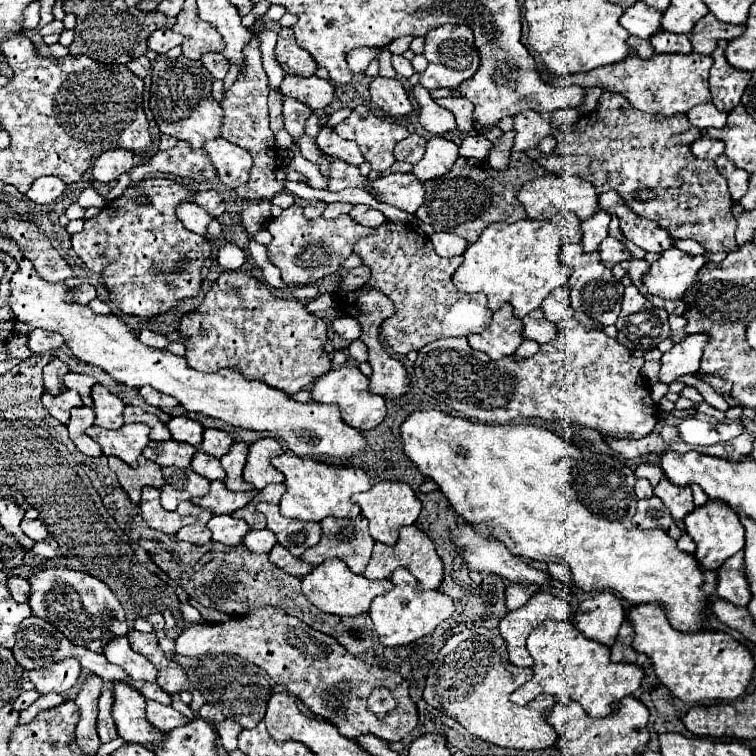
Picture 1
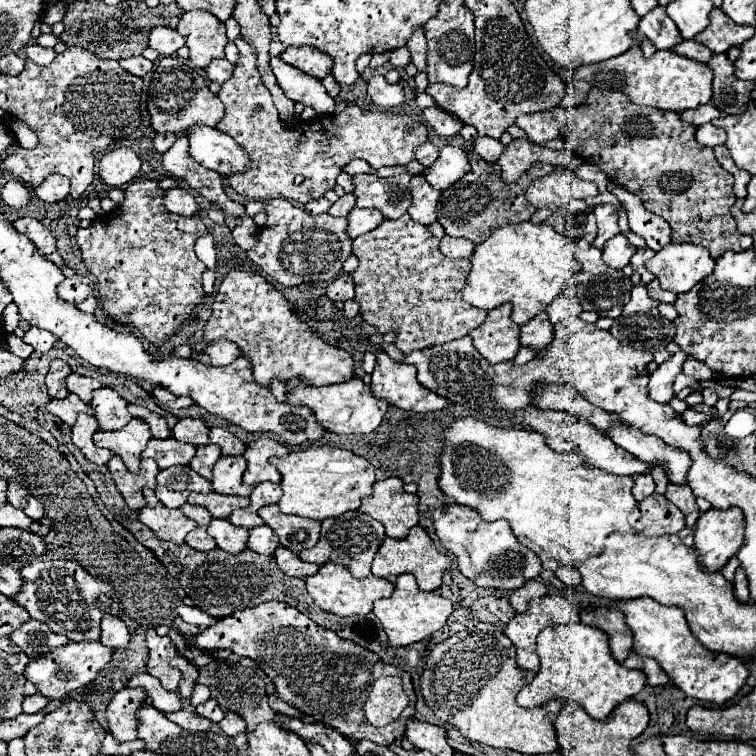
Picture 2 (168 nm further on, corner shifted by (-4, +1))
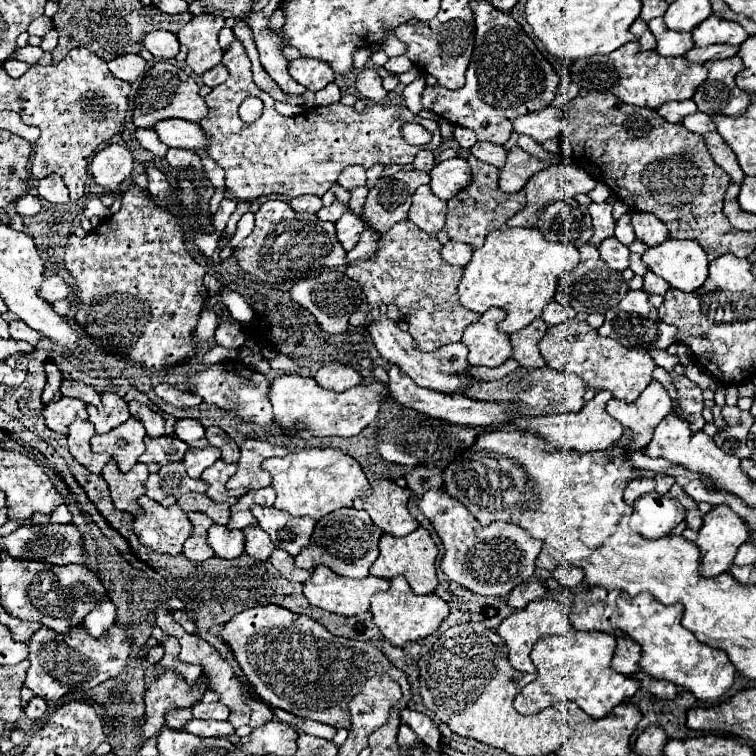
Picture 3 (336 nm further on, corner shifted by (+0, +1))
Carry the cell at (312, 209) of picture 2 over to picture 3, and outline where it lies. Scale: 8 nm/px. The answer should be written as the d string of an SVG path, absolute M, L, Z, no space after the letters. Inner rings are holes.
M315 195L295 197L289 201L289 205L295 209L295 213L317 213L323 207L321 197L315 197Z

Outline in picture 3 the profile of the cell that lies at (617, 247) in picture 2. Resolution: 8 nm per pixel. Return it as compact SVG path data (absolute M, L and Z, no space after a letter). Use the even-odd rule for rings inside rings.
M607 237L601 245L599 245L599 253L601 253L601 259L611 267L611 269L617 269L617 271L623 271L629 267L629 249L619 243L615 237Z

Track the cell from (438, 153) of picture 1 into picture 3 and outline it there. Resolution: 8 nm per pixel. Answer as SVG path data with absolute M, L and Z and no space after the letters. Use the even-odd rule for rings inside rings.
M453 157L437 163L429 175L431 175L431 183L429 183L431 191L445 201L455 197L461 189L465 189L471 183L469 163L461 157Z

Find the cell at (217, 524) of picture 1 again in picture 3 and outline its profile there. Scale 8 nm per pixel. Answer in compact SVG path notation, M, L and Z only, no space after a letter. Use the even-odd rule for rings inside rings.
M211 525L207 541L215 555L221 559L235 559L245 551L245 535L237 529L231 531L221 525Z

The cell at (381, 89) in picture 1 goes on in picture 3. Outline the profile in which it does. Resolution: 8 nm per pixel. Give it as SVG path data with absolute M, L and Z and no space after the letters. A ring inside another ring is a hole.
M363 69L357 75L355 87L365 99L371 99L375 103L379 103L387 95L387 91L381 87L381 77L375 73L375 69Z

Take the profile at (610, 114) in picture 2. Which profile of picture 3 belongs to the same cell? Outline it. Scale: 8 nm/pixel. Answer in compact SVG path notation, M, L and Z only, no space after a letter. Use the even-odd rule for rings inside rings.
M599 91L577 95L575 99L563 105L563 113L567 117L567 129L563 137L567 139L573 157L589 175L605 183L621 203L629 205L633 211L653 213L655 217L659 217L667 225L671 239L697 241L705 249L709 261L725 253L731 253L741 259L753 253L755 235L745 235L743 231L733 229L723 213L723 195L731 179L711 159L701 135L691 133L681 123L665 121L653 109L625 105L615 95Z

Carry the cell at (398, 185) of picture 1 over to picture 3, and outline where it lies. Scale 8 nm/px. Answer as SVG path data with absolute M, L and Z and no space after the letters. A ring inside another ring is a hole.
M421 185L415 191L409 221L413 221L421 231L437 235L445 225L445 213L447 213L447 201L435 197L429 185Z

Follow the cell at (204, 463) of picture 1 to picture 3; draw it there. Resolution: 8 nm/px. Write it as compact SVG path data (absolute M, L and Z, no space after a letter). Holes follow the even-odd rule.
M215 447L187 449L185 459L183 459L183 465L187 467L187 473L189 473L193 479L199 479L201 473L203 473L209 465L213 465L219 457L221 457L221 453L219 453L219 449L215 449Z

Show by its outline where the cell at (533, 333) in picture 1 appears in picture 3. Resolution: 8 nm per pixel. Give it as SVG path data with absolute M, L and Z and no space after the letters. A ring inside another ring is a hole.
M535 319L531 325L527 325L525 329L517 331L511 335L511 347L513 347L513 359L521 365L521 367L543 367L545 361L539 353L539 339L545 335L547 325L541 319Z

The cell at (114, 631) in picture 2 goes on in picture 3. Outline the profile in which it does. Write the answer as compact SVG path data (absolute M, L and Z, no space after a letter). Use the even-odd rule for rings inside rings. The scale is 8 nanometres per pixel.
M105 599L105 601L99 601L99 605L91 609L91 613L87 613L83 629L91 637L101 637L103 633L109 631L113 623L115 623L115 605L111 603L111 599Z

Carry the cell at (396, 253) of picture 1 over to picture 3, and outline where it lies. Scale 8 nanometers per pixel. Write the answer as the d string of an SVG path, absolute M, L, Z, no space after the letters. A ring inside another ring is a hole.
M407 219L407 221L397 223L391 231L379 235L379 253L375 255L375 259L355 261L345 271L349 277L353 277L355 281L359 281L359 285L363 287L363 293L365 293L365 297L367 297L367 301L369 301L371 307L379 307L381 303L385 303L385 305L393 303L393 305L399 307L403 319L409 325L409 333L411 333L411 337L415 341L415 347L423 349L423 351L435 351L435 349L439 349L443 345L461 341L465 327L471 325L471 323L477 323L479 317L481 317L479 313L473 313L473 311L465 309L459 303L457 285L461 281L463 269L455 267L455 265L449 265L441 257L441 247L443 245L437 241L437 237L423 233L417 225L413 225Z

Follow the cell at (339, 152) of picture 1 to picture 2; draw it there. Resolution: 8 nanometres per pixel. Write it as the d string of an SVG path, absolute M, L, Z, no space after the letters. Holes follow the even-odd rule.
M355 159L355 161L349 161L349 163L343 167L343 171L349 173L349 175L357 175L357 173L369 173L371 167L369 167L367 161L363 161L363 159Z

